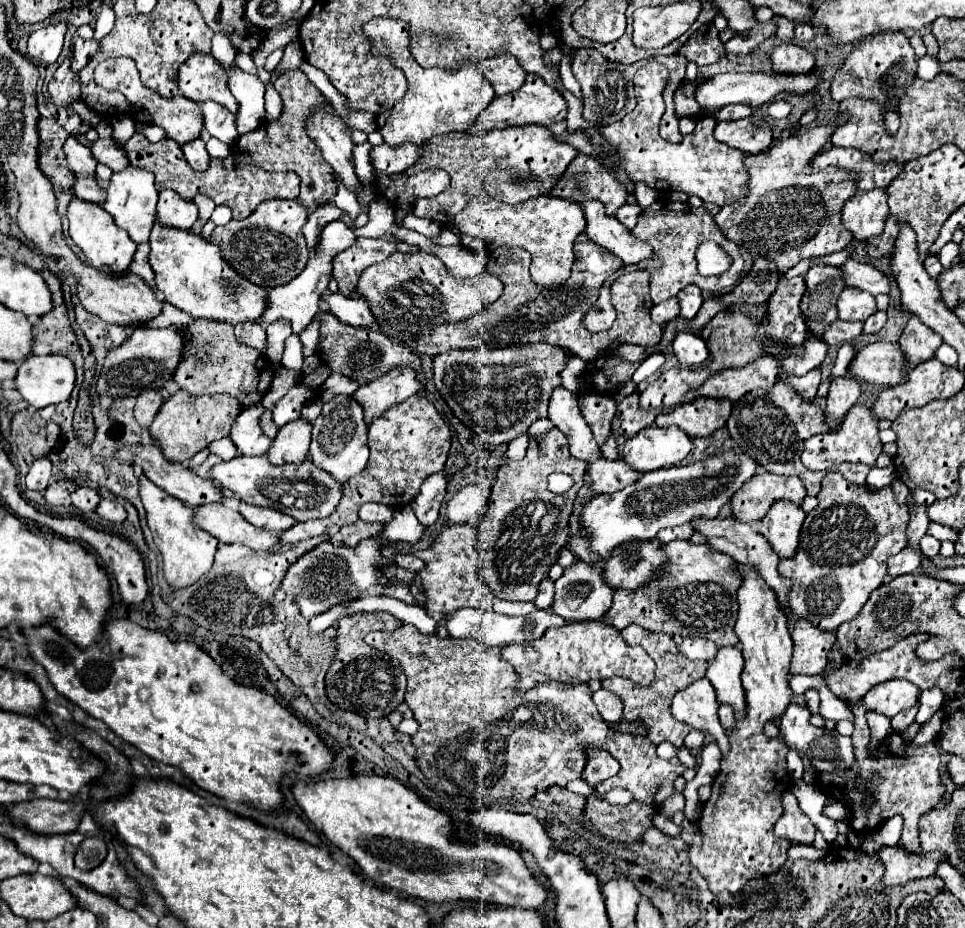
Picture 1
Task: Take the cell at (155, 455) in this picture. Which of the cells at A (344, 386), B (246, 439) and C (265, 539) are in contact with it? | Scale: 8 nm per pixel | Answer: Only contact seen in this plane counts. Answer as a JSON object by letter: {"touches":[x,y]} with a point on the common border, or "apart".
{"A":"apart","B":"apart","C":{"touches":[207,504]}}

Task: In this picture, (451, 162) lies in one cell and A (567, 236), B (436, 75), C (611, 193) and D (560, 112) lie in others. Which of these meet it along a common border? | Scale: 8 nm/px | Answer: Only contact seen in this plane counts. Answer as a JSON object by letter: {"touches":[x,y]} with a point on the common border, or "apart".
{"A":{"touches":[496,199]},"B":{"touches":[445,133]},"C":{"touches":[562,174]},"D":{"touches":[507,127]}}

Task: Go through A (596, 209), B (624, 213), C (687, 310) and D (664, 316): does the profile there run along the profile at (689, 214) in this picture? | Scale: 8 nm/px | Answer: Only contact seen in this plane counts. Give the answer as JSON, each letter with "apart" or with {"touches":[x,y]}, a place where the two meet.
{"A":{"touches":[645,244]},"B":{"touches":[636,220]},"C":{"touches":[689,285]},"D":{"touches":[665,300]}}

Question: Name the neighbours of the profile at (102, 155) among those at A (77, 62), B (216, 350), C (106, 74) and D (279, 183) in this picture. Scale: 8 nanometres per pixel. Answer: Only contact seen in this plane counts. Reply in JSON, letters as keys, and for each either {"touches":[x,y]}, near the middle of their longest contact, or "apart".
{"A":"apart","B":"apart","C":"apart","D":{"touches":[126,154]}}

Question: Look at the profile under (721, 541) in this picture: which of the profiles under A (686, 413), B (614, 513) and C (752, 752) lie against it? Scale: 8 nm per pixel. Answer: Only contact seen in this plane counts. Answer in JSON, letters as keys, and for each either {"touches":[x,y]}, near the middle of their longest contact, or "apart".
{"A":"apart","B":{"touches":[704,517]},"C":{"touches":[767,586]}}

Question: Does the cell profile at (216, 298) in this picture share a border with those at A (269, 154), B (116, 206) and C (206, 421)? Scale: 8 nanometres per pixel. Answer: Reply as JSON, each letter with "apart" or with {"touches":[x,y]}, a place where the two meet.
{"A":"apart","B":{"touches":[151,229]},"C":"apart"}

